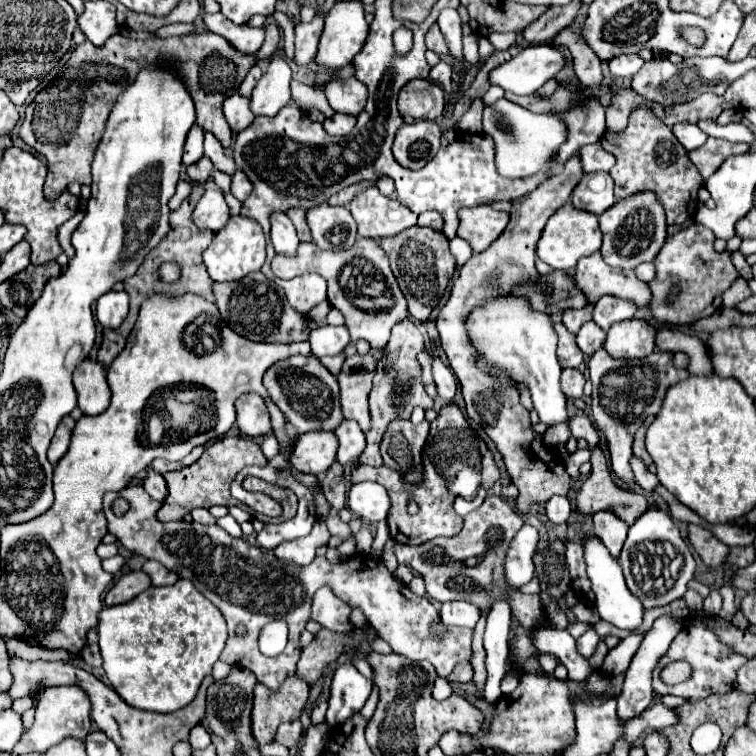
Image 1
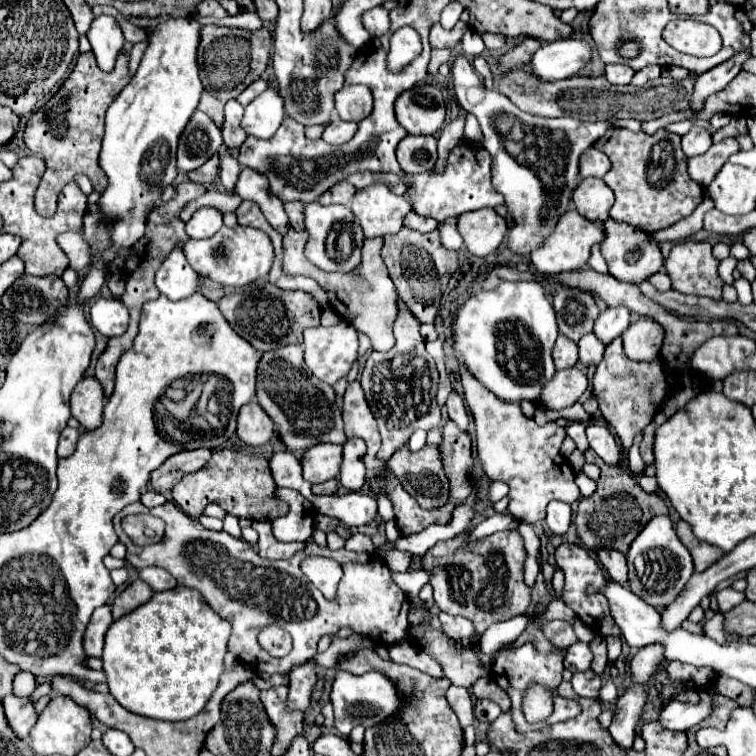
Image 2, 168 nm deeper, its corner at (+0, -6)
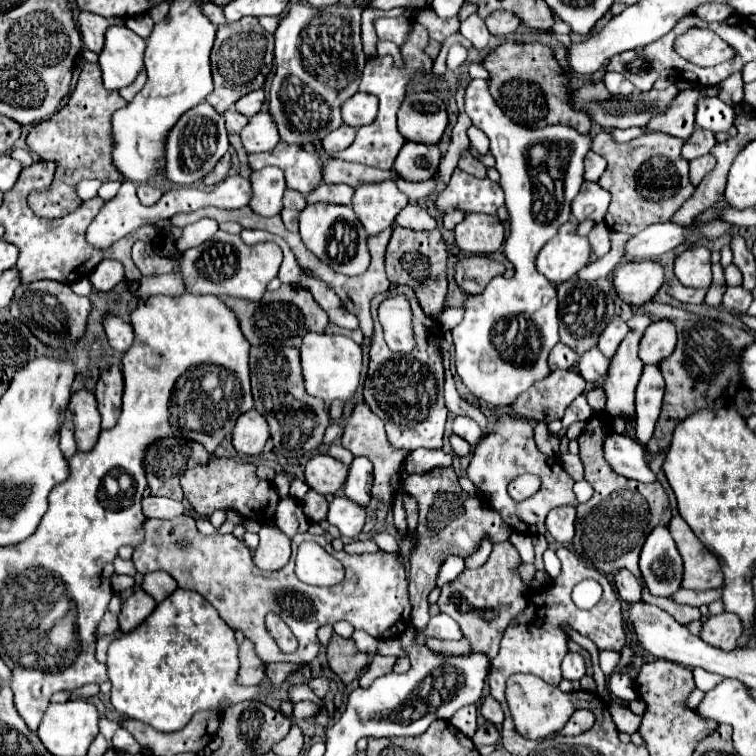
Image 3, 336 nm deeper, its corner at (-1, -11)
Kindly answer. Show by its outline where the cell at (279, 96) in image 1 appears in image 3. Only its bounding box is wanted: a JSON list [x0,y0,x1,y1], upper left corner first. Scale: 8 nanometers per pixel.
[241,111,279,155]

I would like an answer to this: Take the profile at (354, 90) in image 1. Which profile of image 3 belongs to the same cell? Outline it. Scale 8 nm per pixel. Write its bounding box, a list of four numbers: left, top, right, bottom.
[341,93,377,129]

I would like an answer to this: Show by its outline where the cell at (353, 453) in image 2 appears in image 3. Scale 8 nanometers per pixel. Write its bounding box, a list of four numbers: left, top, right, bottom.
[345,457,373,507]

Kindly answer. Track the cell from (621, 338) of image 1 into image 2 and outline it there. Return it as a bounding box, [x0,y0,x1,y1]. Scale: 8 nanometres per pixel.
[622,318,664,362]

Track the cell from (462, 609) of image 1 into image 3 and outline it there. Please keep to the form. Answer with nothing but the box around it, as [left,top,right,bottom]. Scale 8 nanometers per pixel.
[413,613,463,645]

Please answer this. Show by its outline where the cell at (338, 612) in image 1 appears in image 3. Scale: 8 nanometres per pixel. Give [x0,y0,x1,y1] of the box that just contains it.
[295,541,345,587]

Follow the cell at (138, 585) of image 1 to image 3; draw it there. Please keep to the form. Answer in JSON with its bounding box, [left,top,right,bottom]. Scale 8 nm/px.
[119,589,155,633]

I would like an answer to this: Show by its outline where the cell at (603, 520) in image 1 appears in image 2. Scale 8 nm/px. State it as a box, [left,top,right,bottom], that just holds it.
[596,546,628,584]

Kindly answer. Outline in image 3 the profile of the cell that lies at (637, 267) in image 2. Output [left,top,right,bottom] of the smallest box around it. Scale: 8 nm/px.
[613,261,663,307]

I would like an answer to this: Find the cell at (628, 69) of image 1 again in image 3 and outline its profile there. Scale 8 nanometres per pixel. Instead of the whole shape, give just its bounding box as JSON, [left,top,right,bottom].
[603,73,635,97]

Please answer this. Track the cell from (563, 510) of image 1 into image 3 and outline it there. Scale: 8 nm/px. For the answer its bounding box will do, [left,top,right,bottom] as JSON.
[545,505,575,543]

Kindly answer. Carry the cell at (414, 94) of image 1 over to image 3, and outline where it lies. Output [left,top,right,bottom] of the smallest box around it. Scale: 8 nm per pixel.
[397,91,447,143]

